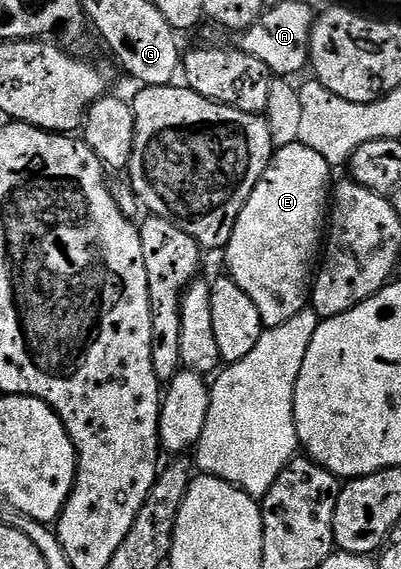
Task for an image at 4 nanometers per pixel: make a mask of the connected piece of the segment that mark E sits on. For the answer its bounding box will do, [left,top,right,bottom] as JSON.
[223,143,334,328]

